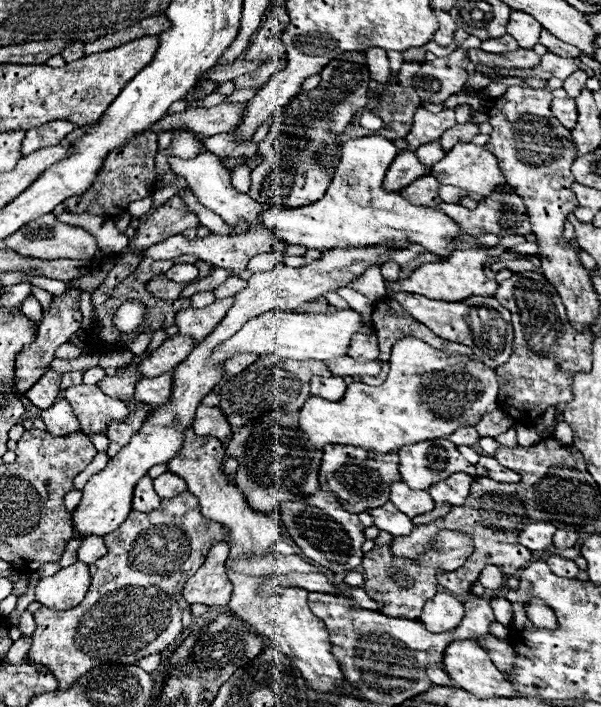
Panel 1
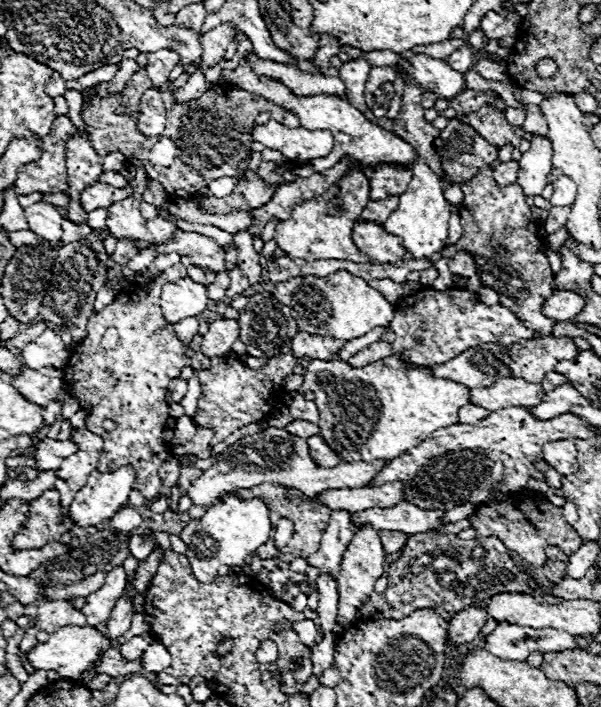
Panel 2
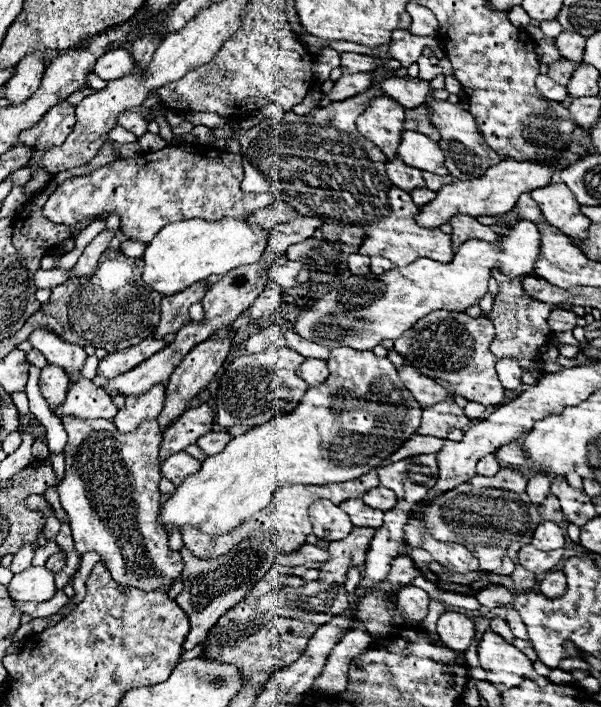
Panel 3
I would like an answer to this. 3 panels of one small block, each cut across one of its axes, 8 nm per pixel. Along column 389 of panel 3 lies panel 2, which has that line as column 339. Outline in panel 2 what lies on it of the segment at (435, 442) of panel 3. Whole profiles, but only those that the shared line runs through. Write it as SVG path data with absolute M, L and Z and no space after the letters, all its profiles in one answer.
M320 434L312 436L306 440L308 442L308 448L310 448L310 454L312 454L312 460L314 462L320 462L320 466L338 466L342 460L330 450L330 446L324 442L324 438Z

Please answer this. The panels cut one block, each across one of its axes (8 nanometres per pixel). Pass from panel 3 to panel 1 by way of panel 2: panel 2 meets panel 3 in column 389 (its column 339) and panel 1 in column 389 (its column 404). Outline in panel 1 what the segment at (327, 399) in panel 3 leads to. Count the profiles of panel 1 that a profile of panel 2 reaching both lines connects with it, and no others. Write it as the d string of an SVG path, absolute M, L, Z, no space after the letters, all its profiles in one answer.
M406 336L400 338L392 348L390 372L382 386L368 386L362 382L348 384L346 396L340 402L328 402L318 396L310 396L300 410L300 428L308 434L314 446L326 444L348 444L360 446L374 454L388 454L390 450L398 450L400 446L446 438L460 426L474 426L482 416L494 412L498 408L498 382L496 370L488 368L478 356L460 356L448 354L444 350L436 350L426 342Z

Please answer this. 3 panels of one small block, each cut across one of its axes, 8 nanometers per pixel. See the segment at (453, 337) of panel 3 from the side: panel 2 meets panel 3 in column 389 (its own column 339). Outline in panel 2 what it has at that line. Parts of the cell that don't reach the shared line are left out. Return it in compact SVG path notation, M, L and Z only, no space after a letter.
M298 332L290 346L292 346L292 354L296 358L300 356L308 356L308 358L320 358L320 360L330 360L330 354L334 354L336 350L340 350L346 342L330 338L330 336L318 336L318 334L308 334L308 332Z

